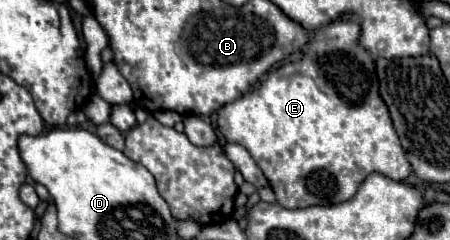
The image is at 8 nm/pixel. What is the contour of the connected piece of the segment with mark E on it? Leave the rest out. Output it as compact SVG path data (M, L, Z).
M336 20L336 22L320 28L316 32L316 36L312 38L312 42L306 46L308 50L304 52L304 58L300 62L286 62L280 68L270 70L268 76L252 92L246 92L238 100L222 106L222 110L218 112L218 128L220 128L222 136L226 138L226 142L236 142L236 144L244 146L250 152L250 156L256 160L256 164L260 166L260 170L268 178L268 182L270 182L270 186L276 194L276 202L282 204L284 208L306 208L306 206L316 206L316 204L322 204L322 206L340 204L340 202L350 200L356 194L356 190L360 188L360 184L364 182L364 178L372 172L384 174L392 180L406 180L412 172L412 166L408 164L404 148L402 148L402 144L396 136L394 126L392 126L388 108L386 108L386 104L382 102L382 98L378 94L378 80L376 80L376 72L374 72L374 60L358 44L358 34L360 34L360 22L358 20L356 22L354 20Z

